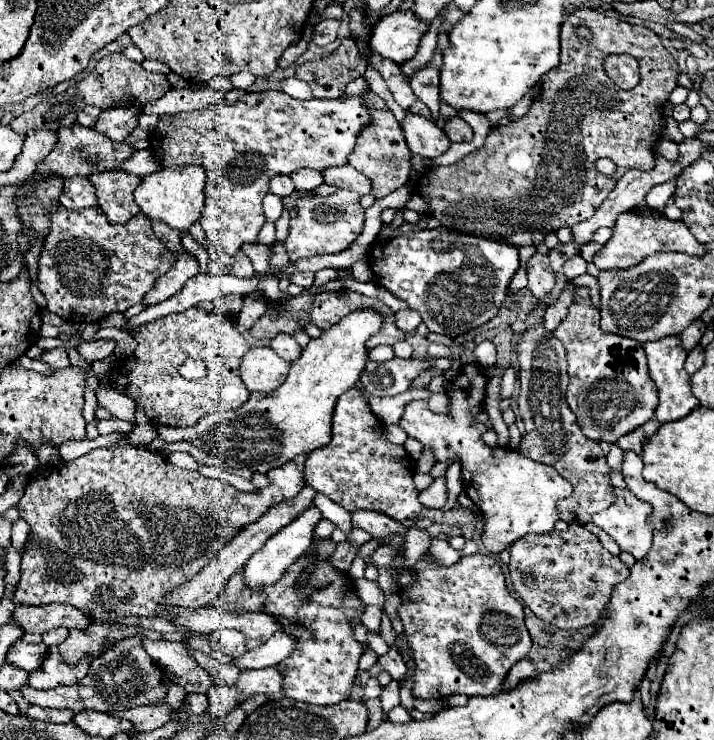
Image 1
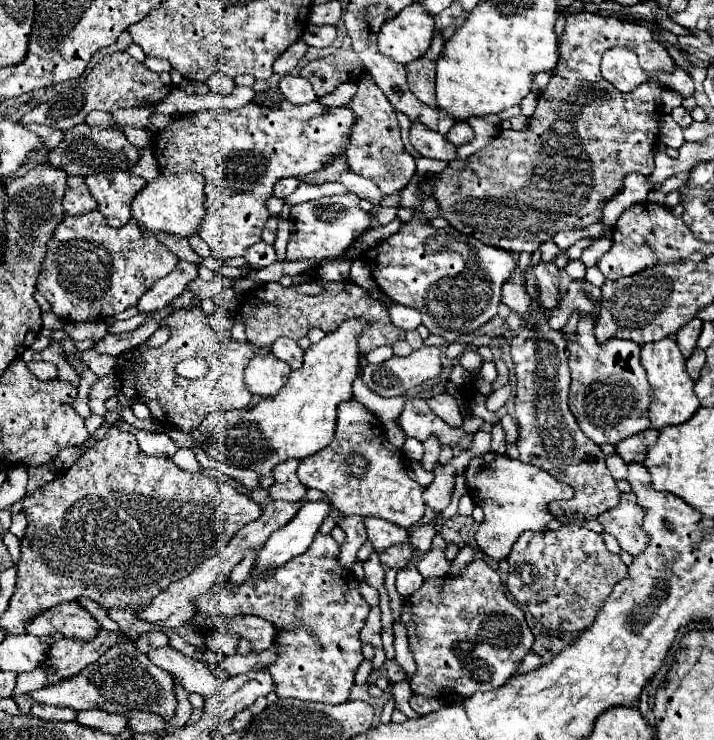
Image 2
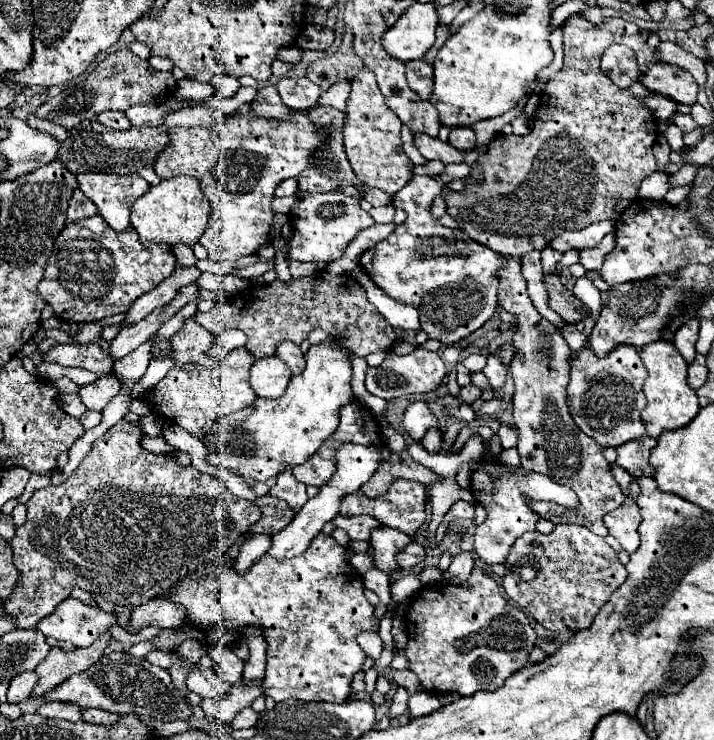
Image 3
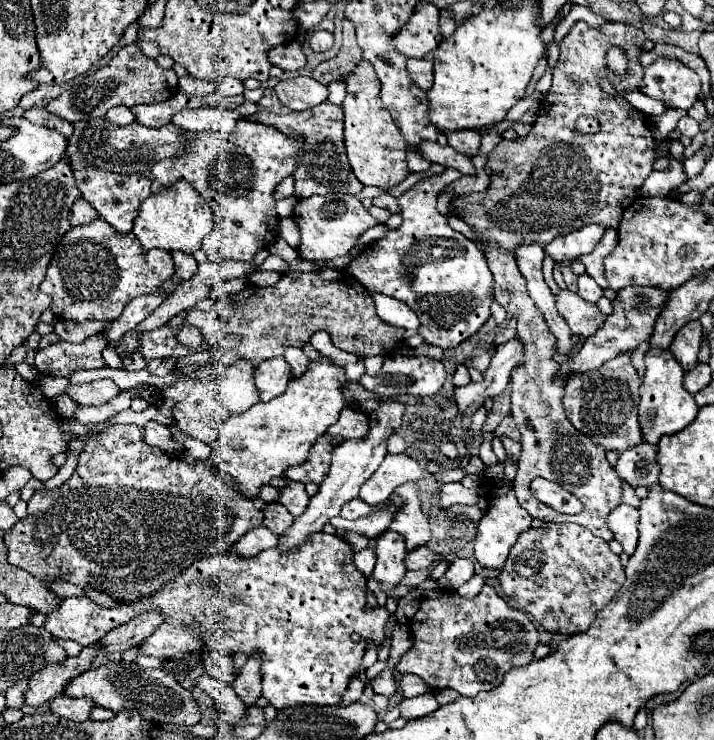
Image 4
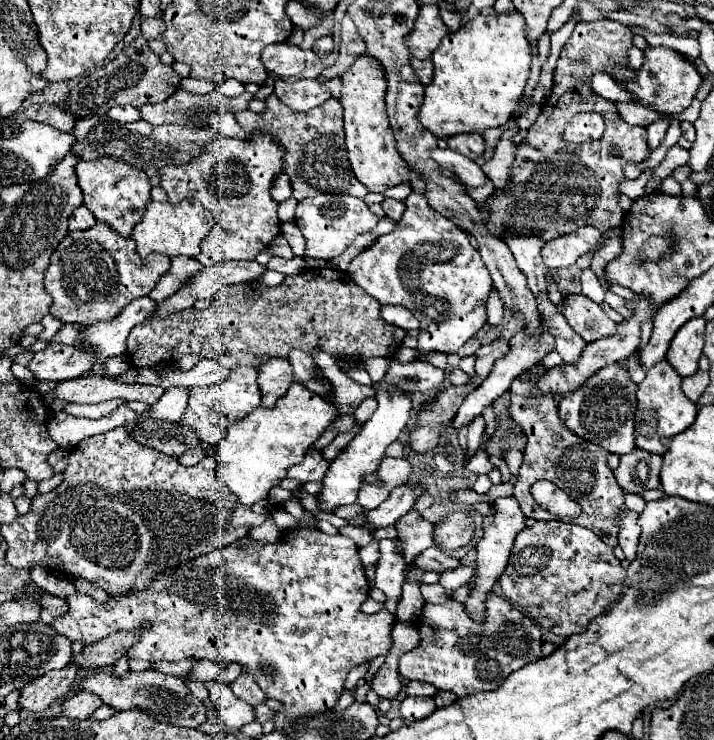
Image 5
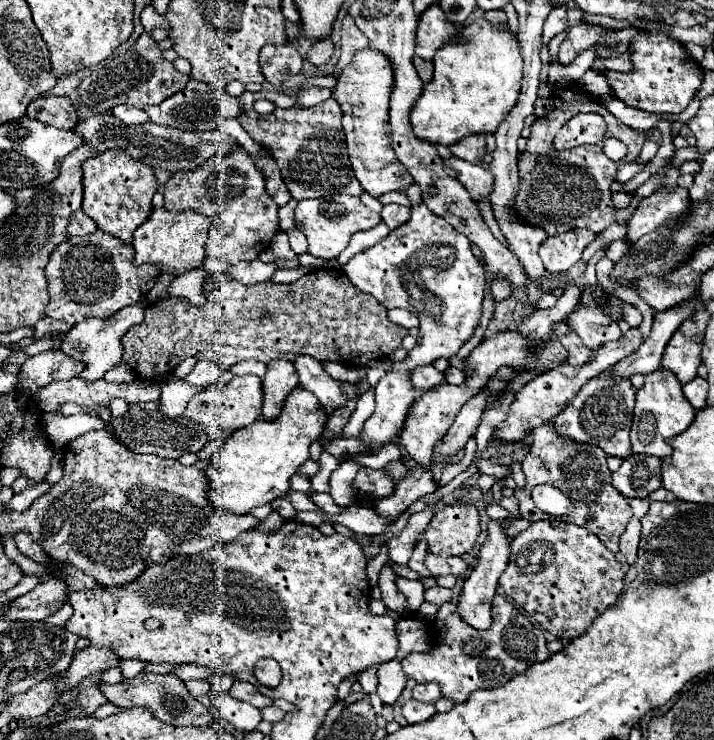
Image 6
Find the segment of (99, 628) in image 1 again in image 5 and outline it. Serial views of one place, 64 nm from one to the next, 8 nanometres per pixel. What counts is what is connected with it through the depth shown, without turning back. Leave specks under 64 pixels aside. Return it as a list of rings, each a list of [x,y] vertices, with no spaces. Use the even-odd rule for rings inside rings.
[[[72,662],[68,664],[68,668],[56,670],[56,672],[48,672],[48,676],[40,676],[40,680],[32,680],[32,684],[28,684],[28,688],[22,688],[18,704],[20,708],[28,710],[28,712],[42,712],[46,710],[52,702],[56,702],[58,698],[64,698],[74,680],[76,680],[76,668],[72,668]]]

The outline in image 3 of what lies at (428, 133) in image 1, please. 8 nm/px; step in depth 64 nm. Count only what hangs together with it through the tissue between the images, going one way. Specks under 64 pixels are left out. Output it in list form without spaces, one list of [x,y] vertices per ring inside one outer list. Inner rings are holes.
[[[414,136],[414,144],[426,160],[440,160],[444,164],[460,164],[464,162],[464,152],[452,148],[448,142],[430,136]]]

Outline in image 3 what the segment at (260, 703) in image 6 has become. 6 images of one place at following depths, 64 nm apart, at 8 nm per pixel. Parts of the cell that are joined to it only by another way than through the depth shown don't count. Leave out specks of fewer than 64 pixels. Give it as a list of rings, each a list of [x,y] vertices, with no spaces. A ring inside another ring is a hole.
[[[246,628],[246,644],[250,648],[250,658],[244,664],[242,682],[250,684],[250,680],[260,682],[260,676],[264,676],[266,668],[266,642],[258,628]]]

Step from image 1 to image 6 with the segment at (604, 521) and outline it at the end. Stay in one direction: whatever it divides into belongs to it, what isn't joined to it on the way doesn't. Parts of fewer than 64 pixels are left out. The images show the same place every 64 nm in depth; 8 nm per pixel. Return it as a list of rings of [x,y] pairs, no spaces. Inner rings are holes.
[[[632,518],[628,522],[626,532],[620,536],[620,552],[626,556],[626,560],[628,560],[630,566],[636,562],[638,540],[640,540],[640,520],[638,518]]]

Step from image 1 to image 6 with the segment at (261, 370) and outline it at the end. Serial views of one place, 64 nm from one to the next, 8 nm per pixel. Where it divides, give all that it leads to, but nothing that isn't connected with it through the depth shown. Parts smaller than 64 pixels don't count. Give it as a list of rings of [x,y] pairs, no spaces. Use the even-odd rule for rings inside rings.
[[[272,360],[264,378],[264,420],[274,420],[280,416],[280,410],[300,380],[296,368],[288,360]]]

